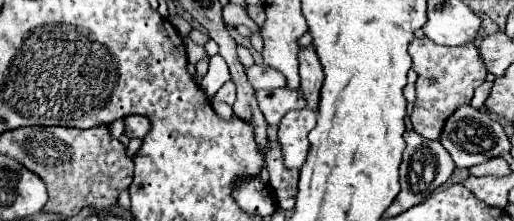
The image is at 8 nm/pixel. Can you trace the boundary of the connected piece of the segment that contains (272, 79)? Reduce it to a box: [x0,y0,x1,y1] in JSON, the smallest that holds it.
[245,64,285,90]

